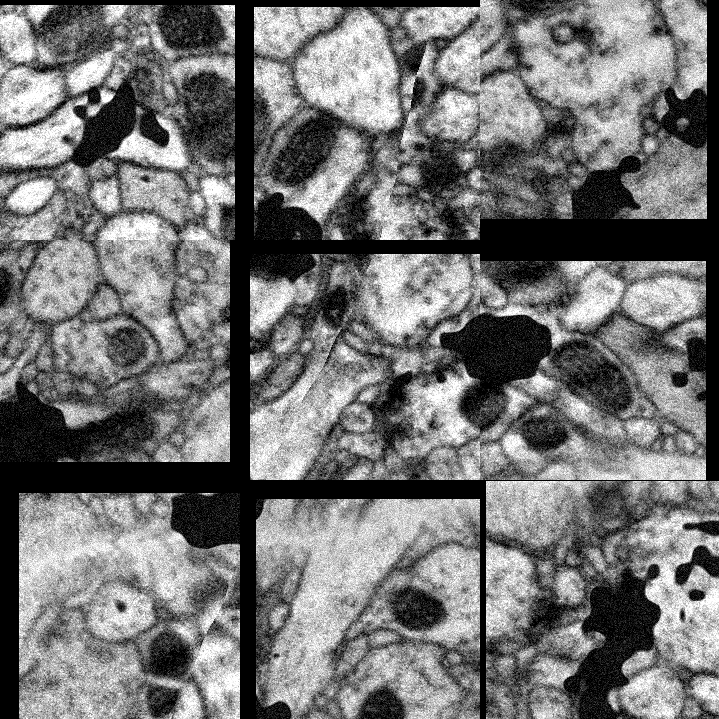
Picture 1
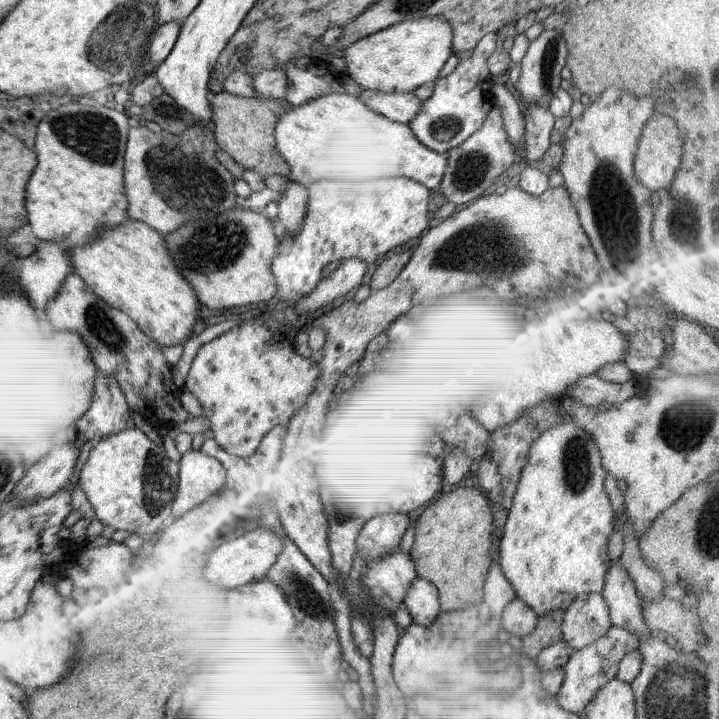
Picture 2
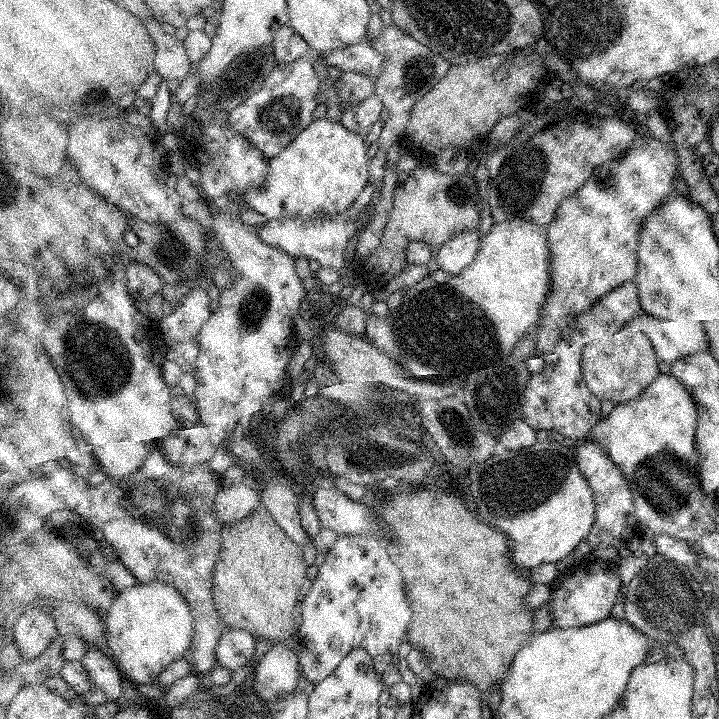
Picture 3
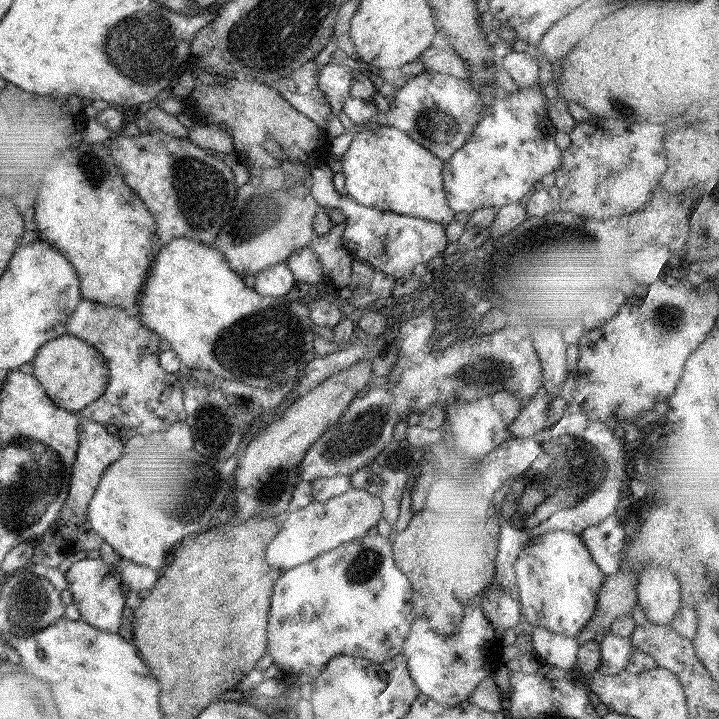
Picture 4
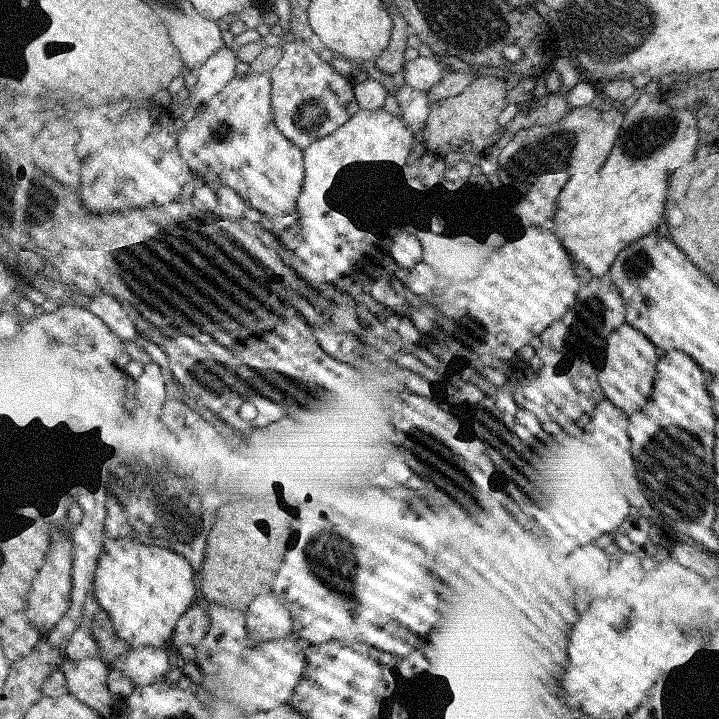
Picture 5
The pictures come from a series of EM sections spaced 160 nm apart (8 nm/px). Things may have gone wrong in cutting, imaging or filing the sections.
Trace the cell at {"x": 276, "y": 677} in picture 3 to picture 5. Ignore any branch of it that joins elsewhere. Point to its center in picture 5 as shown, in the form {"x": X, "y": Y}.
{"x": 268, "y": 620}

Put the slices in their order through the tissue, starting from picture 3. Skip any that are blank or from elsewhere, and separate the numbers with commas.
3, 4, 5, 2, 1

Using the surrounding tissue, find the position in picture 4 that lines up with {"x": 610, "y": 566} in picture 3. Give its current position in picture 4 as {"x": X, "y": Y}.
{"x": 83, "y": 573}

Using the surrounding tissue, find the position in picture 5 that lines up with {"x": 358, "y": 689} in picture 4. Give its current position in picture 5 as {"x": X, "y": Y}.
{"x": 330, "y": 664}

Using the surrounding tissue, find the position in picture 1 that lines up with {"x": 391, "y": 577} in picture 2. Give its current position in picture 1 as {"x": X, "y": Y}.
{"x": 557, "y": 463}

